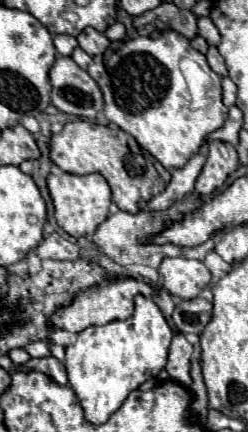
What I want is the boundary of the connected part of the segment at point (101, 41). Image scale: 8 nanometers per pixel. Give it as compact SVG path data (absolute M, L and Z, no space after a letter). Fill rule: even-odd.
M85 28L79 36L77 36L77 42L79 46L89 54L89 56L97 56L97 54L103 54L107 48L109 48L109 38L93 28Z

